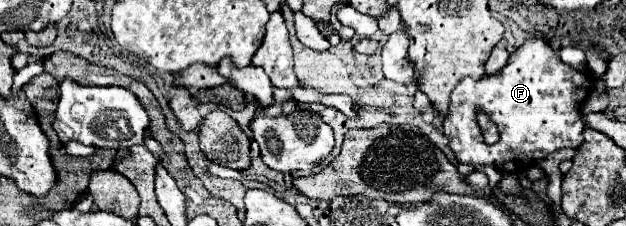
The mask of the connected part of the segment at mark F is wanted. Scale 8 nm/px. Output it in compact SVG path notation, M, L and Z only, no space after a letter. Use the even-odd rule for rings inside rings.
M533 36L509 56L509 64L501 72L481 80L459 80L451 92L449 114L443 120L449 148L463 164L491 164L507 174L527 170L557 148L579 148L585 130L581 106L595 80L597 78L589 70L577 70L561 62L549 42ZM477 110L485 110L485 114L497 124L501 134L497 144L487 146L483 142L475 120Z

